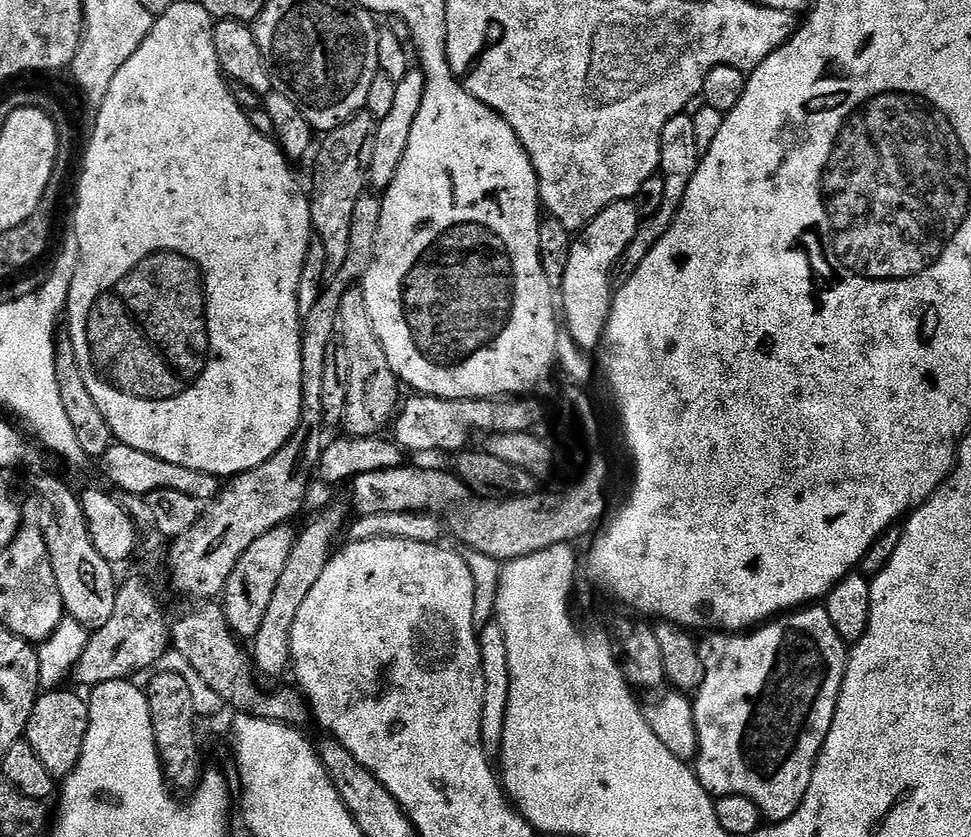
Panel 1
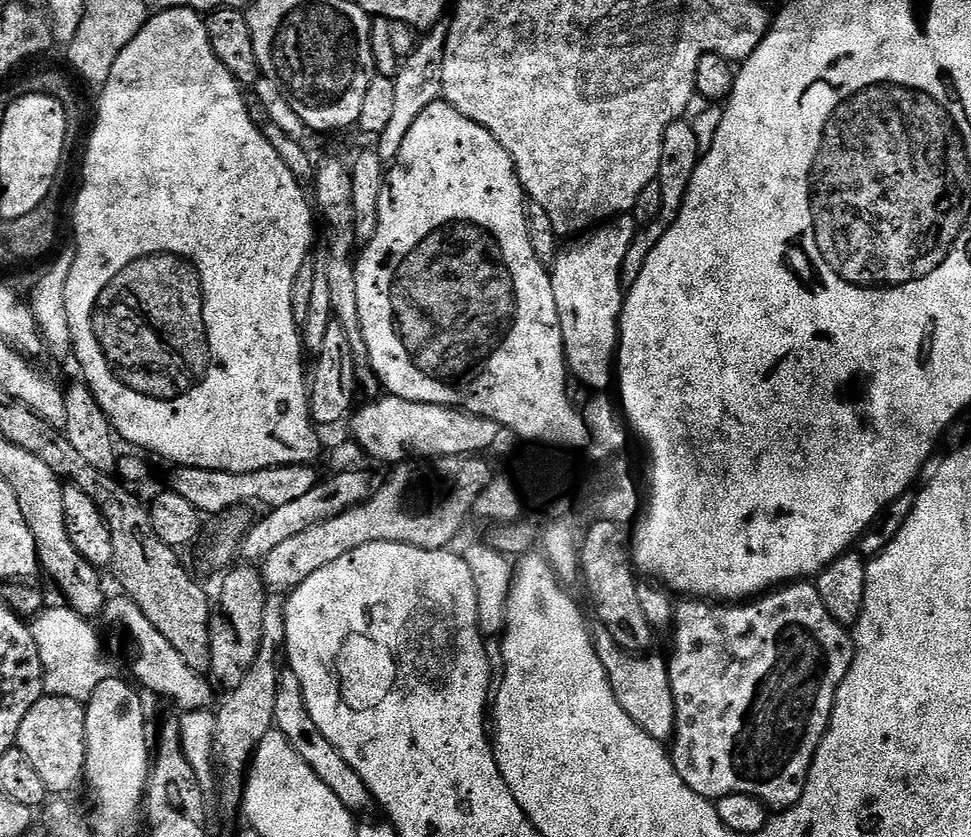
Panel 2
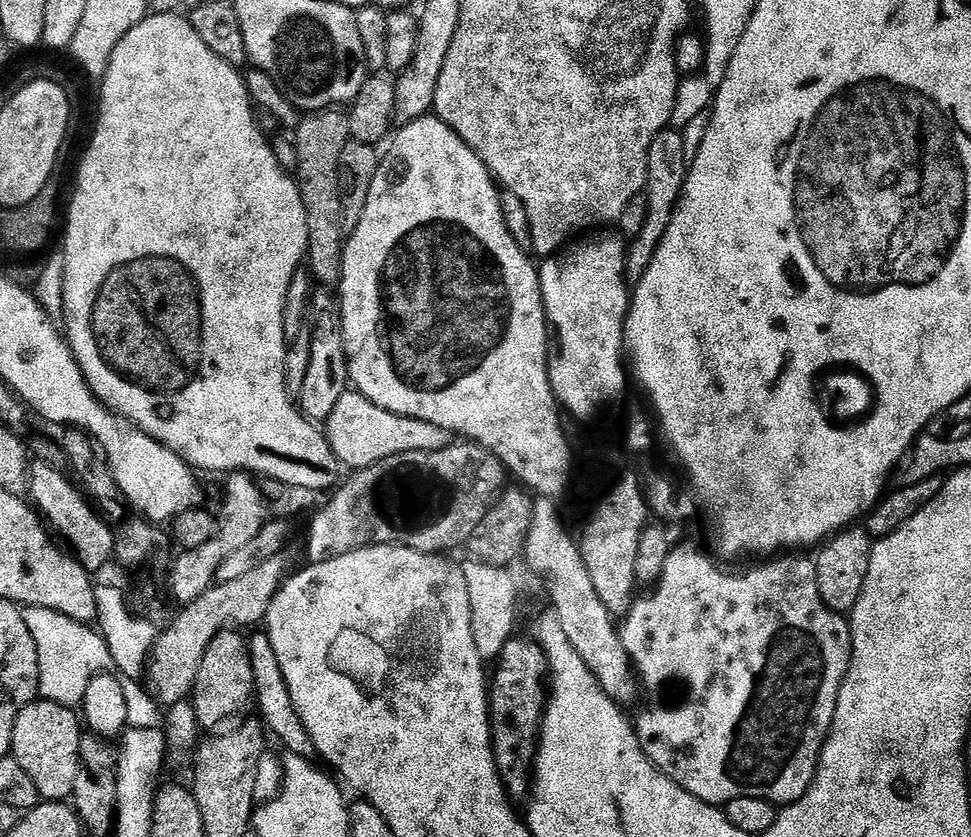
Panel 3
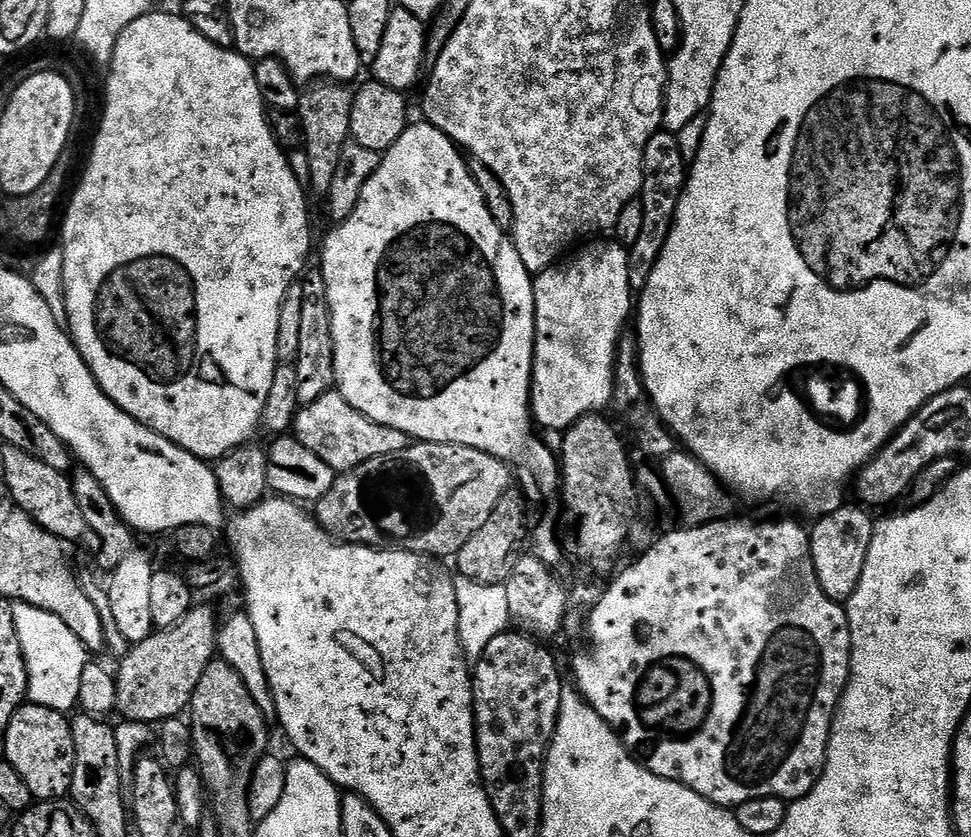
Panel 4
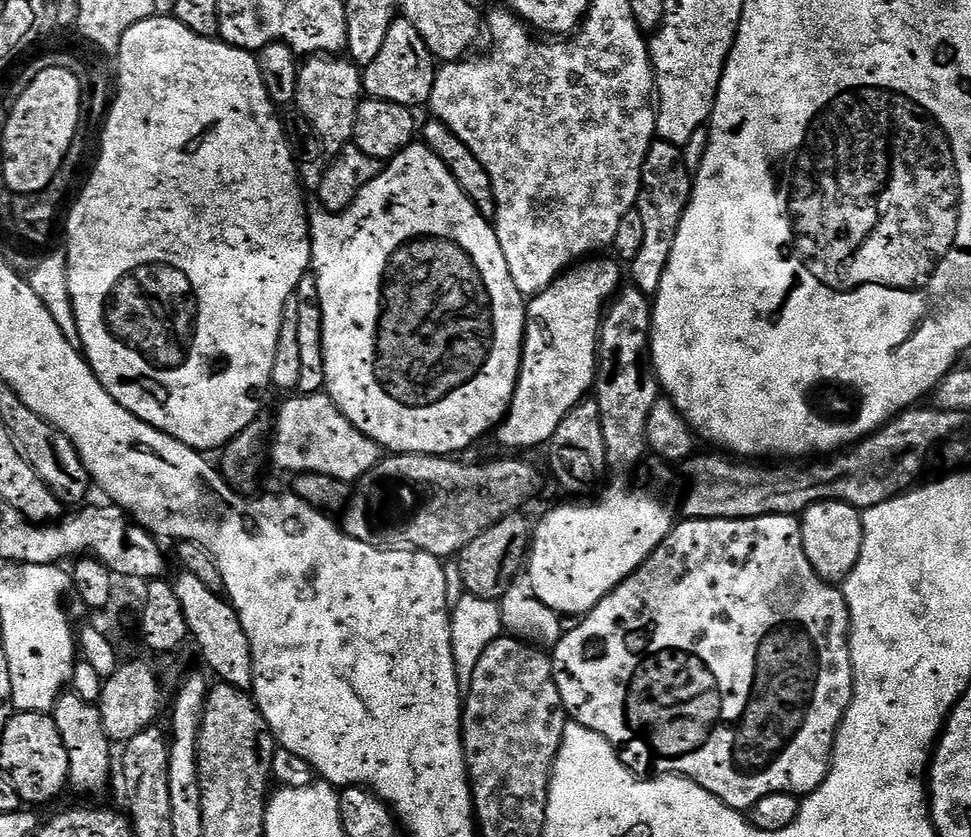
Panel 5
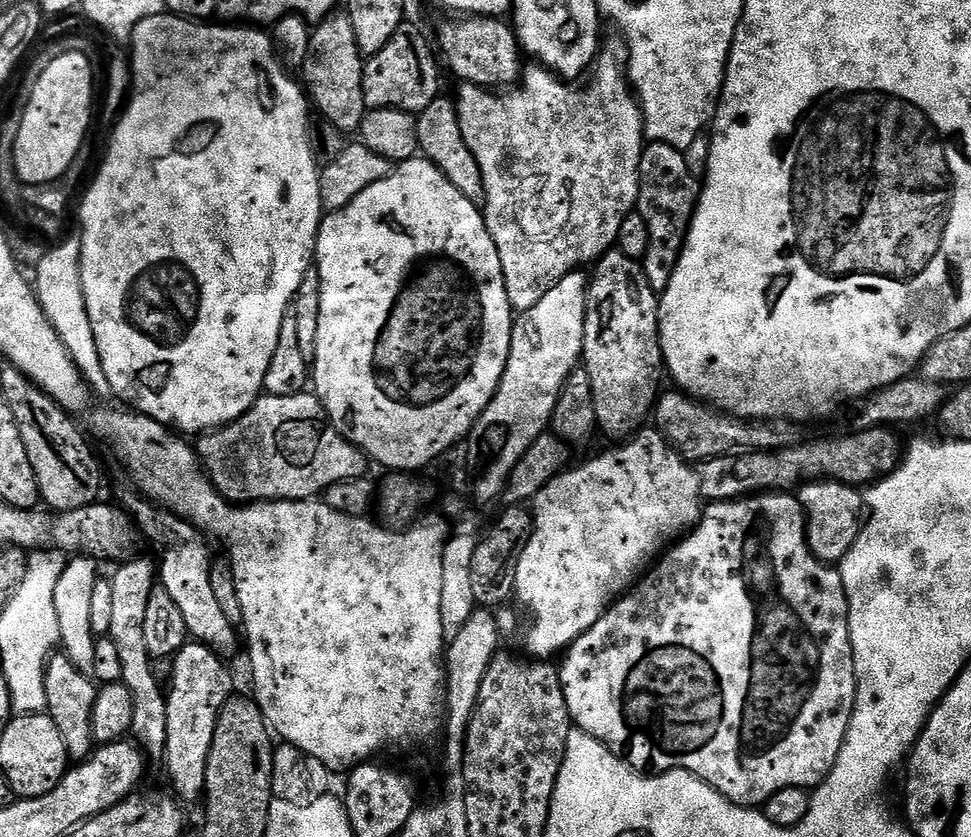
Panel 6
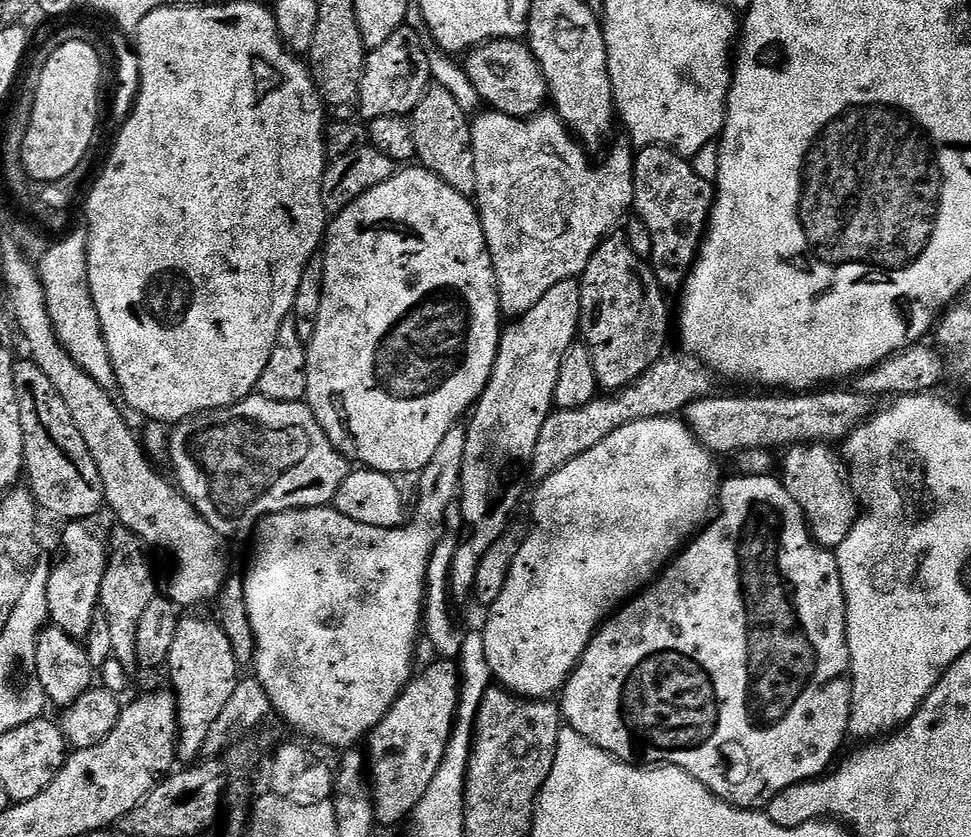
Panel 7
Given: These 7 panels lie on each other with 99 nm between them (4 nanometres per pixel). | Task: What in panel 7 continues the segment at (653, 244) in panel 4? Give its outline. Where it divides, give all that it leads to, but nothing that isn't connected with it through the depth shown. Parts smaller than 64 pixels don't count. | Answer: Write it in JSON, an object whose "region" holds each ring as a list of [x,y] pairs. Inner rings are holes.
{"region":[[[653,146],[635,153],[632,166],[634,174],[635,215],[650,229],[654,241],[651,265],[654,278],[665,293],[679,293],[688,283],[688,275],[696,265],[700,246],[712,218],[712,205],[716,202],[714,184],[700,178],[685,157],[670,148]]]}

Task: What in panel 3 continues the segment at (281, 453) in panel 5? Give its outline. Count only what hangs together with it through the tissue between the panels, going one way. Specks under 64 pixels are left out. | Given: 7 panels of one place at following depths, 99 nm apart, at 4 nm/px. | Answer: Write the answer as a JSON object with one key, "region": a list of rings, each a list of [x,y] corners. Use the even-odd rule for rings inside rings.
{"region":[[[350,390],[342,394],[334,414],[326,421],[326,435],[332,453],[348,470],[359,470],[374,466],[374,462],[390,458],[394,454],[442,450],[450,443],[450,434],[430,422],[418,418],[406,418],[374,406],[361,392]]]}

